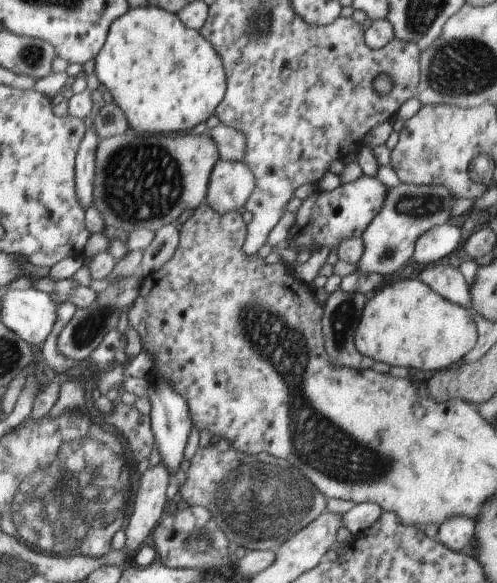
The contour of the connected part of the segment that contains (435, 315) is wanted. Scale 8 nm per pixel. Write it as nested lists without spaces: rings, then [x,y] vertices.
[[[409,277],[391,282],[369,296],[354,339],[363,356],[430,374],[460,364],[461,358],[475,346],[477,337],[472,309],[445,300],[418,277]]]

